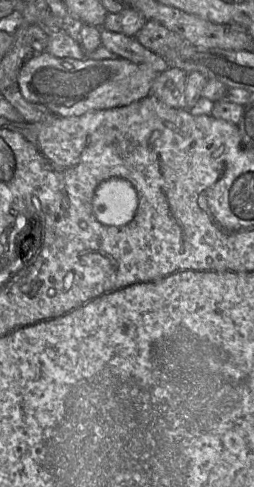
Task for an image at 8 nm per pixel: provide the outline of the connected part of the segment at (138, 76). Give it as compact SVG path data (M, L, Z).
M43 51L36 53L20 69L18 88L29 102L45 106L61 117L80 116L90 111L127 106L146 98L157 72L146 64L135 64L117 57L94 60L58 58Z

